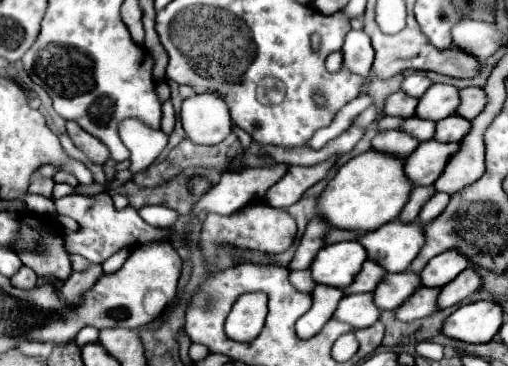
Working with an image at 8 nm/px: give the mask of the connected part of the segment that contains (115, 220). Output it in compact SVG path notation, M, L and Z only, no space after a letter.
M98 193L98 195L69 195L54 200L56 213L58 215L68 215L78 221L80 231L64 235L66 241L66 251L68 253L78 253L86 257L90 263L102 265L108 257L118 253L120 249L134 245L134 243L150 243L150 241L162 241L162 239L172 239L174 231L172 229L158 229L142 221L136 209L126 207L124 211L118 211L112 205L112 197L108 193Z

